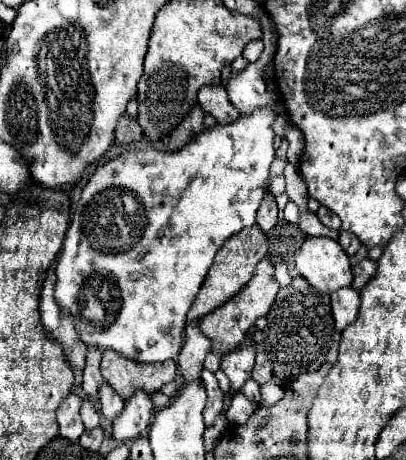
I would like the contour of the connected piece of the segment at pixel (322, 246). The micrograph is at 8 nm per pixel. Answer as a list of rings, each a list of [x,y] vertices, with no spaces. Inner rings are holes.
[[[325,235],[305,239],[295,257],[295,269],[311,287],[323,293],[349,287],[353,281],[347,253],[335,239]]]

